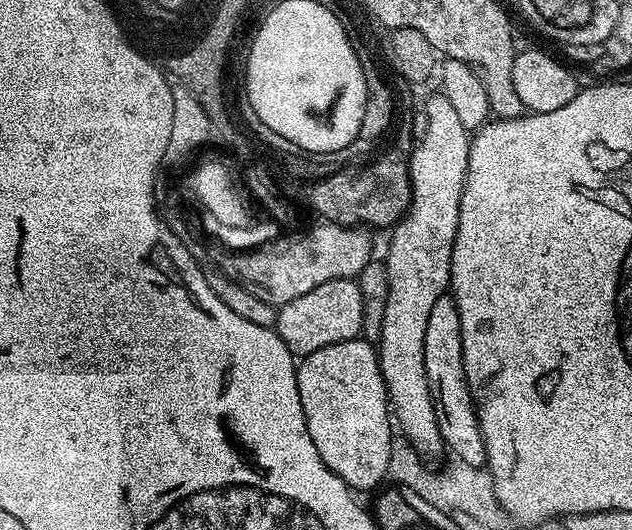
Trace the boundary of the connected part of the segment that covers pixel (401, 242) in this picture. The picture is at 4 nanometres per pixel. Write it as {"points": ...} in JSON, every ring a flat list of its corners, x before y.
{"points":[[434,92,427,97,424,102,424,111,428,116,428,129,424,140,420,140,410,152,410,207,406,209,405,216,396,223,389,231,390,247,386,250,384,261,386,271,388,272,388,304,384,307,384,328,380,328,380,336,376,343,378,351,378,363,380,364,380,372,384,376,384,384,386,385,386,395,390,397,390,409,392,411,393,421,396,423,403,435,411,442,412,448,418,451,419,455,427,456,426,454,443,453,442,437,440,436,440,424,436,424,436,408,432,404,432,396,428,388,428,376,424,372,424,332,428,328,428,315,432,313,432,304,436,304,436,300,440,300,450,289,450,265,452,264,452,248,456,240,456,228,460,224,460,196,464,192,464,180,468,172,468,156,470,155,470,139,471,131,464,128,464,124,456,111,452,108,452,103,446,99,440,92]]}

